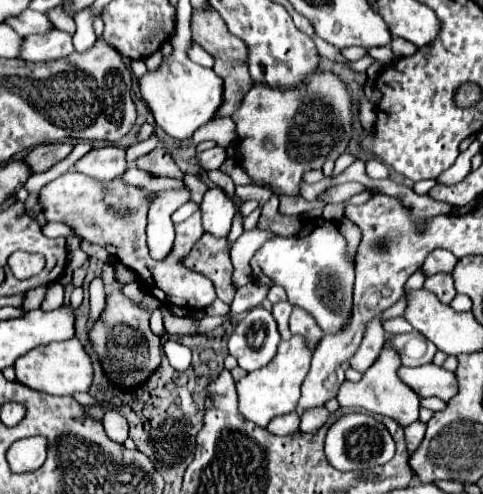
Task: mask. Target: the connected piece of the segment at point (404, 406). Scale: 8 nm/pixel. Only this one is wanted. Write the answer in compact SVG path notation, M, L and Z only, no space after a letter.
M386 345L386 349L382 349L378 361L364 373L364 377L358 383L344 381L340 385L338 395L336 395L340 407L362 407L370 413L380 413L380 415L392 417L402 427L416 421L418 419L418 409L420 409L420 397L406 383L402 383L398 379L398 375L396 375L398 367L400 367L398 353Z

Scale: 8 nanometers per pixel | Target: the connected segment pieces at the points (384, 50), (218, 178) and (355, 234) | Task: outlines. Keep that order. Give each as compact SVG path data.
M389 46L370 48L368 53L370 53L376 61L380 61L384 67L388 67L388 65L394 61L394 53L392 53L392 49L390 49Z
M217 169L208 171L207 175L211 181L213 181L217 186L222 187L222 189L226 191L226 193L236 203L237 206L240 206L245 202L245 200L242 200L235 195L235 187L232 185L232 183L234 182L227 174Z
M346 217L340 221L338 228L347 241L346 254L354 257L361 240L360 229Z

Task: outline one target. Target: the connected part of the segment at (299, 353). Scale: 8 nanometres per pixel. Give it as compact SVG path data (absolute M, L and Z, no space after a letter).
M292 335L288 341L280 341L276 357L266 367L248 373L236 383L240 413L248 421L254 421L256 425L266 427L274 417L294 411L300 399L300 385L310 371L312 355L314 355L314 347L310 347L306 339L300 335Z

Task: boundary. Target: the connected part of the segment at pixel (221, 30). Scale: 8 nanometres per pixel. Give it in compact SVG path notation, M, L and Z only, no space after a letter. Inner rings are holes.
M214 9L192 13L192 41L198 43L204 51L208 51L214 57L214 67L212 69L224 79L224 97L226 97L226 101L222 103L222 109L218 111L218 117L232 115L234 111L238 111L238 107L242 105L244 95L254 85L252 77L248 73L248 47L246 47L246 43L240 41L238 37L234 37L226 29L226 23L222 21L222 17Z

